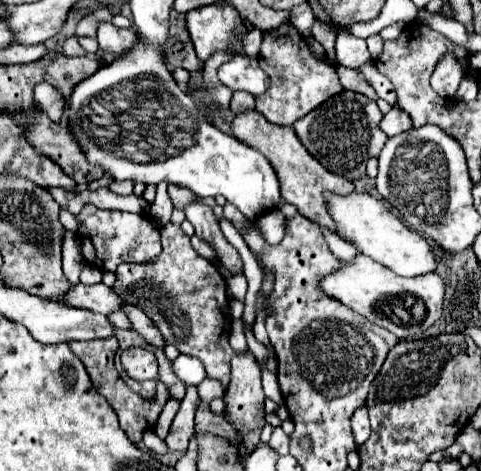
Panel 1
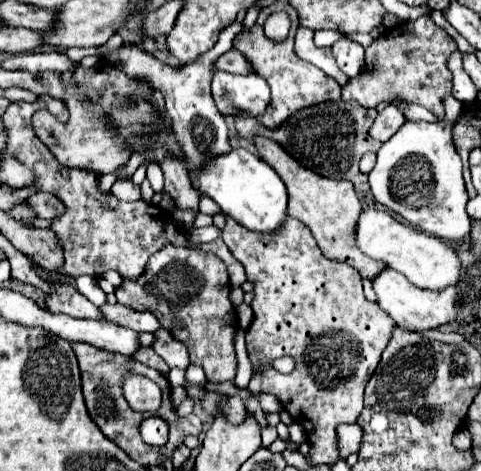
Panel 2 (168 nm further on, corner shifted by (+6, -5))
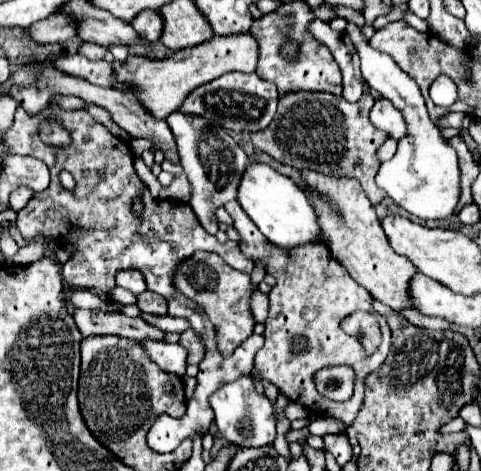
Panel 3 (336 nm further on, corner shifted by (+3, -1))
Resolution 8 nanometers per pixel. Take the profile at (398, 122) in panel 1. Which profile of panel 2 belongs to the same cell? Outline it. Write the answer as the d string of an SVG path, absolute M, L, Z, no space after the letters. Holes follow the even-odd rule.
M388 105L384 111L378 113L376 121L374 121L372 127L370 127L370 135L372 135L376 141L384 143L384 141L388 141L388 139L404 125L404 121L406 121L404 115L402 115L394 105Z

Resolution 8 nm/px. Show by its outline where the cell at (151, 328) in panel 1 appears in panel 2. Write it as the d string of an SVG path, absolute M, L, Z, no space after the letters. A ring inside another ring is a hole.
M158 329L154 333L154 343L152 349L170 365L170 367L180 367L186 369L190 365L188 351L184 345L180 345L166 329Z

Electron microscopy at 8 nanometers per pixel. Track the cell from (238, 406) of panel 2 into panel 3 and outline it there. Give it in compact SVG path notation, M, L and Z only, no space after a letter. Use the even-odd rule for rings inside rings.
M249 375L241 377L239 381L221 385L209 397L208 402L215 413L215 425L229 445L235 445L235 447L273 445L273 441L275 441L273 403L267 399L267 395L263 395L255 389L255 381Z

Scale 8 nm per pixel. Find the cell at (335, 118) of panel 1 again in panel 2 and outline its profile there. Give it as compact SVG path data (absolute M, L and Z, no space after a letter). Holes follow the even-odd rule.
M340 101L320 103L308 109L294 113L284 125L270 131L264 129L254 117L234 117L234 125L244 139L252 139L254 135L262 135L280 143L294 159L298 159L304 167L312 169L318 175L330 179L348 179L354 183L356 191L368 191L368 177L364 177L358 169L358 161L368 151L378 151L380 143L368 135L372 121L376 119L376 109L366 109L362 105L346 105L340 107Z

